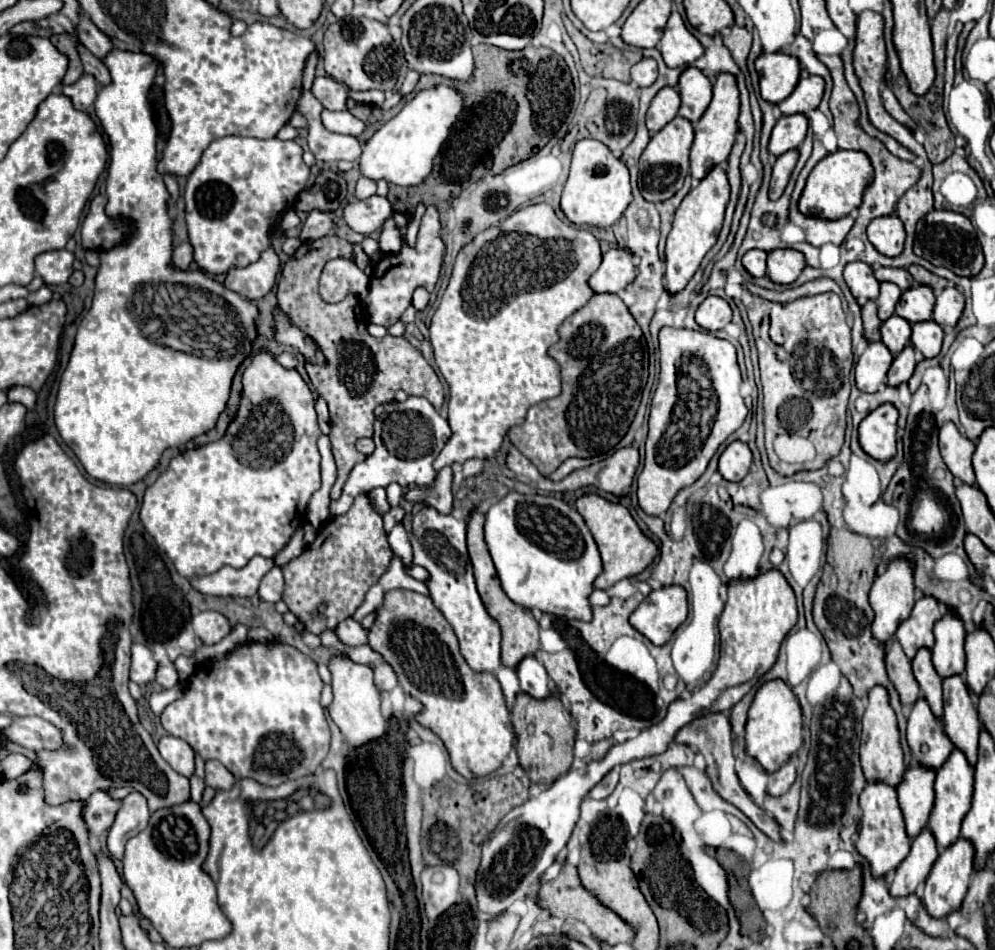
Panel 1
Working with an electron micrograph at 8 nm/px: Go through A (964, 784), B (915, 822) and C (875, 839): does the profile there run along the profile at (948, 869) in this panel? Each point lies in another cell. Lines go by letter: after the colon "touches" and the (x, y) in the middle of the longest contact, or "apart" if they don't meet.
A: touches (950, 845)
B: apart
C: apart

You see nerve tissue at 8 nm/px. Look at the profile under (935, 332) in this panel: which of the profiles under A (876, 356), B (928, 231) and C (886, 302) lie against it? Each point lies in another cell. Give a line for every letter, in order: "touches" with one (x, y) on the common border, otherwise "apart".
A: apart
B: apart
C: apart

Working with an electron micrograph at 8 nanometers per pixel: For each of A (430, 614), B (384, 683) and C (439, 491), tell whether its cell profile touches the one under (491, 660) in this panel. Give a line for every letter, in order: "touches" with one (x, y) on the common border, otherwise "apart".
A: touches (456, 638)
B: apart
C: touches (436, 509)

